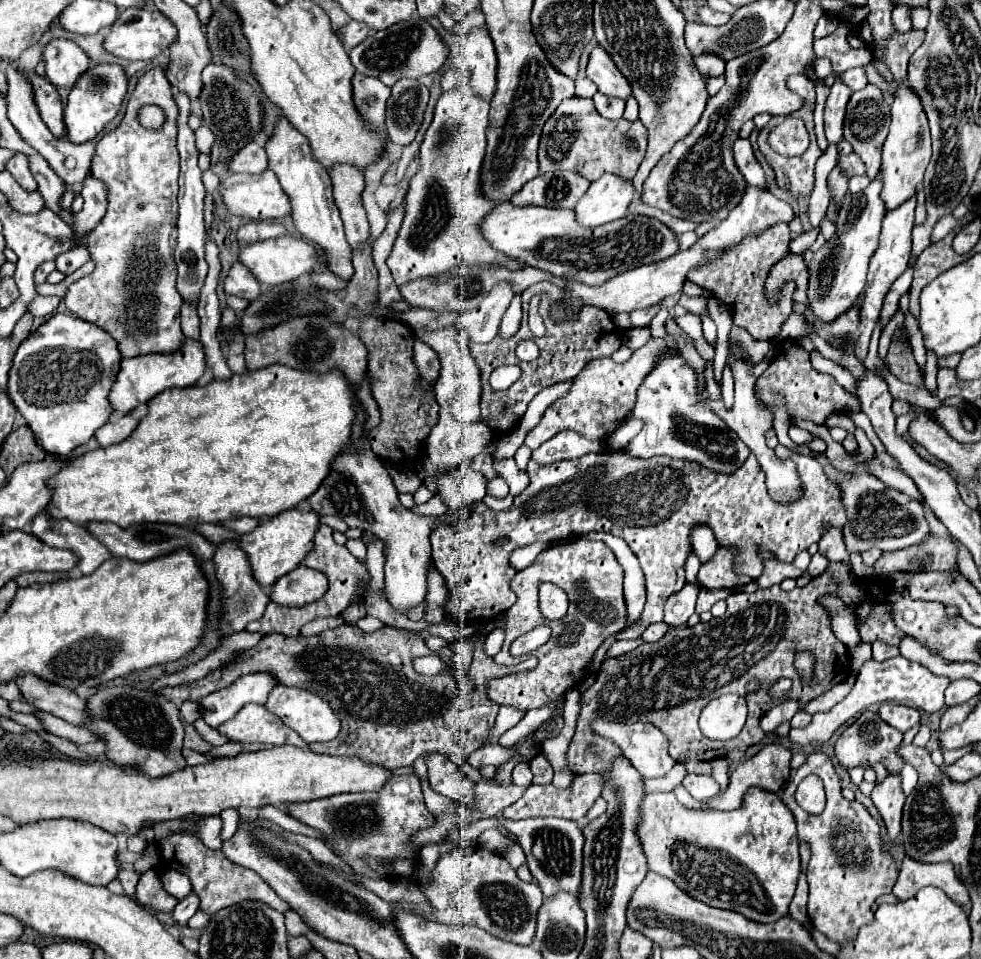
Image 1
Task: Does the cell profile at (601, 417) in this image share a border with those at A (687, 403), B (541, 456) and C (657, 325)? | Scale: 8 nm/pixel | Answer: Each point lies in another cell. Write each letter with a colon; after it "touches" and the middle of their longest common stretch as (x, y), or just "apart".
A: touches (657, 365)
B: touches (572, 431)
C: touches (659, 337)

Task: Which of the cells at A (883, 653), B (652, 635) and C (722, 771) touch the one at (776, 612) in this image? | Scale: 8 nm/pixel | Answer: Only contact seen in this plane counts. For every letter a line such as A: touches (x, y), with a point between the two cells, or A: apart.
A: touches (885, 642)
B: touches (659, 639)
C: touches (717, 757)

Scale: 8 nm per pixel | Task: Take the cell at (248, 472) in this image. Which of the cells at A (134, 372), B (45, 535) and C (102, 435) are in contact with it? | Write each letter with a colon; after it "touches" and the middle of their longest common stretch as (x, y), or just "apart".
A: touches (169, 388)
B: touches (73, 523)
C: touches (124, 440)

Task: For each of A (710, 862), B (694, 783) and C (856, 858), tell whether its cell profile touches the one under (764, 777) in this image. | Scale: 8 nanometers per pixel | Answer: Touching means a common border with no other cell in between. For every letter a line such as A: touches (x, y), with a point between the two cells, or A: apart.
A: touches (726, 810)
B: touches (707, 797)
C: touches (786, 784)

